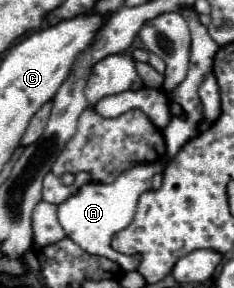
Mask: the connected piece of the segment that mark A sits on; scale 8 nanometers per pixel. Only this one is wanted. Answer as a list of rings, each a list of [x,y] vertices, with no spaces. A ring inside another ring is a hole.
[[[161,162],[137,164],[133,168],[127,168],[113,184],[89,182],[85,186],[81,186],[77,194],[73,194],[63,204],[59,204],[59,224],[63,226],[65,234],[75,244],[79,244],[85,252],[97,254],[97,256],[105,256],[109,260],[115,260],[125,272],[137,270],[137,266],[141,262],[141,256],[125,256],[125,254],[119,254],[117,250],[111,248],[111,240],[113,240],[113,236],[119,230],[123,230],[123,228],[129,226],[129,222],[133,220],[133,214],[135,214],[139,196],[143,192],[151,190],[151,178],[157,172],[163,172]]]

